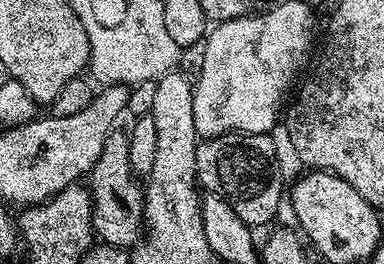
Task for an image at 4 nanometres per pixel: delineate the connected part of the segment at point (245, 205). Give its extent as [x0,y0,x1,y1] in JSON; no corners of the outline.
[195,133,287,229]

